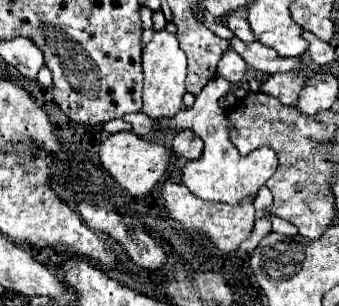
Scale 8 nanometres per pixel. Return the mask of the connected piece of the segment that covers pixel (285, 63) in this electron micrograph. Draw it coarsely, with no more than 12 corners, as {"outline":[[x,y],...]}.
{"outline":[[231,39],[231,47],[257,71],[313,73],[303,57],[279,57],[259,41]]}

